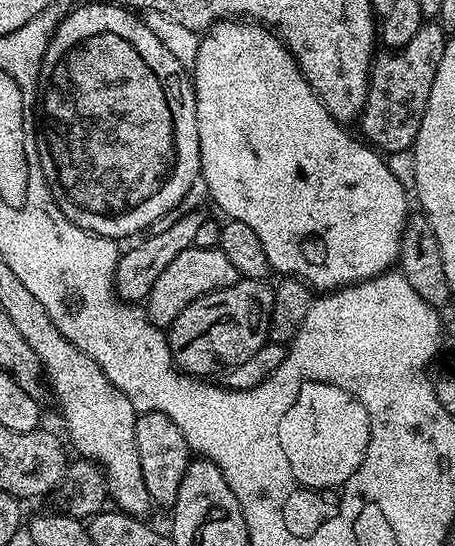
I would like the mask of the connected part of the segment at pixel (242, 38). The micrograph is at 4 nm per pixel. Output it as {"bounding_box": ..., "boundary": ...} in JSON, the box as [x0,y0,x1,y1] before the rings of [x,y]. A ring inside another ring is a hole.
{"bounding_box":[191,19,411,293],"boundary":[[[222,19],[214,27],[201,35],[199,57],[191,68],[193,92],[195,93],[195,109],[197,110],[197,128],[199,129],[199,153],[201,154],[200,178],[209,190],[208,198],[225,214],[235,221],[243,221],[243,225],[251,225],[251,230],[259,237],[259,242],[267,252],[267,261],[278,276],[292,277],[309,284],[317,293],[328,293],[352,283],[361,283],[364,279],[374,279],[390,270],[398,262],[401,253],[401,238],[405,222],[408,221],[411,208],[405,196],[405,187],[397,180],[397,175],[384,163],[382,156],[368,142],[360,138],[352,139],[346,128],[327,113],[327,109],[313,94],[311,85],[303,77],[299,65],[279,36],[270,28],[252,21]]]}

